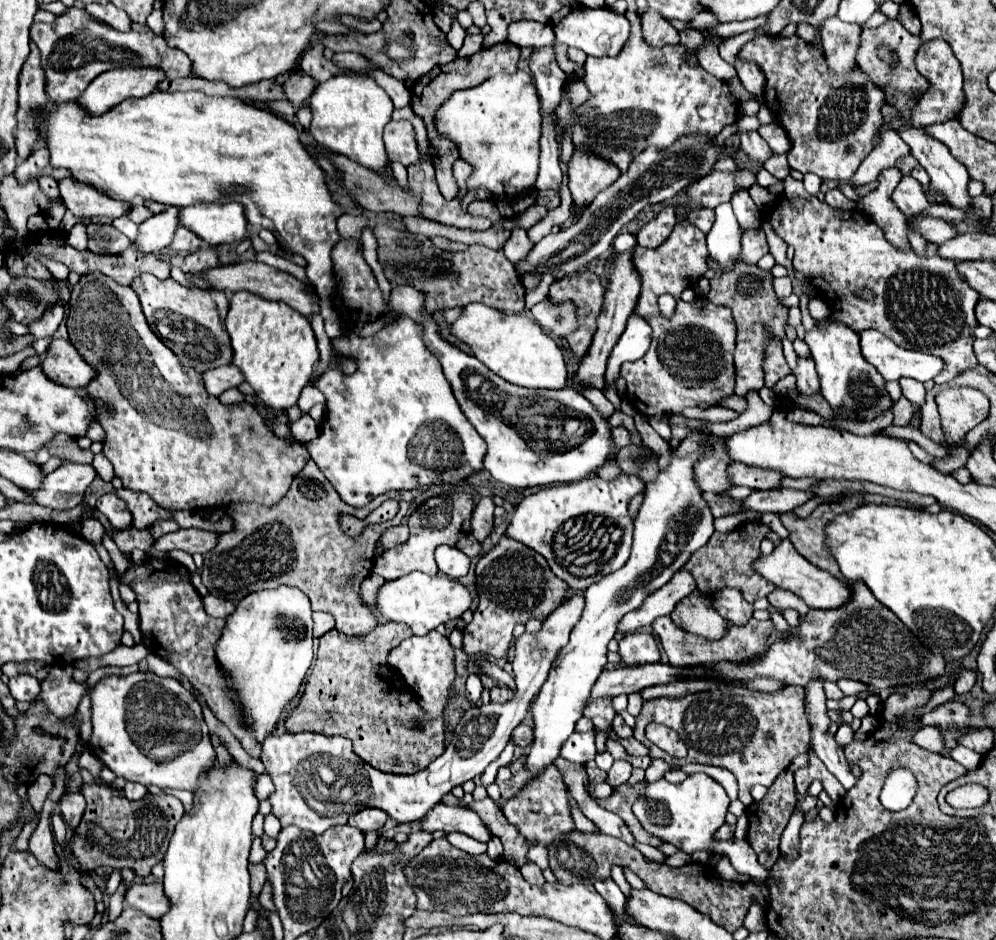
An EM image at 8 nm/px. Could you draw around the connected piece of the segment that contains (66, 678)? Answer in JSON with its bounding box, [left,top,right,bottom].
[40,666,86,718]

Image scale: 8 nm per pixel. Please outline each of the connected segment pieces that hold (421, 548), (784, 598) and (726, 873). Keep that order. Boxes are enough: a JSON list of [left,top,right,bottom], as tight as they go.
[[372,490,476,580],[768,588,808,616],[714,854,748,882]]

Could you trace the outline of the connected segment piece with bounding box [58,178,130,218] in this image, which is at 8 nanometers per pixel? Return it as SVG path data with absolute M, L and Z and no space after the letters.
M64 178L58 182L60 200L76 218L94 218L94 216L108 216L120 218L128 212L130 204L120 204L120 200L108 200L108 196L100 196L88 184L80 184L78 180Z

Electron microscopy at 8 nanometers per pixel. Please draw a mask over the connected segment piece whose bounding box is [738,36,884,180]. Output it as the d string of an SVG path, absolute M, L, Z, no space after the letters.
M760 36L744 44L738 56L746 62L756 64L766 76L766 106L792 142L792 148L788 152L790 168L800 170L802 174L814 172L824 180L850 180L864 156L874 148L872 140L874 136L878 136L878 128L882 124L880 106L884 104L884 92L874 88L868 76L864 76L864 72L860 70L852 72L852 76L832 76L832 72L828 72L828 66L824 64L824 54L816 52L812 44L804 42L798 36Z

